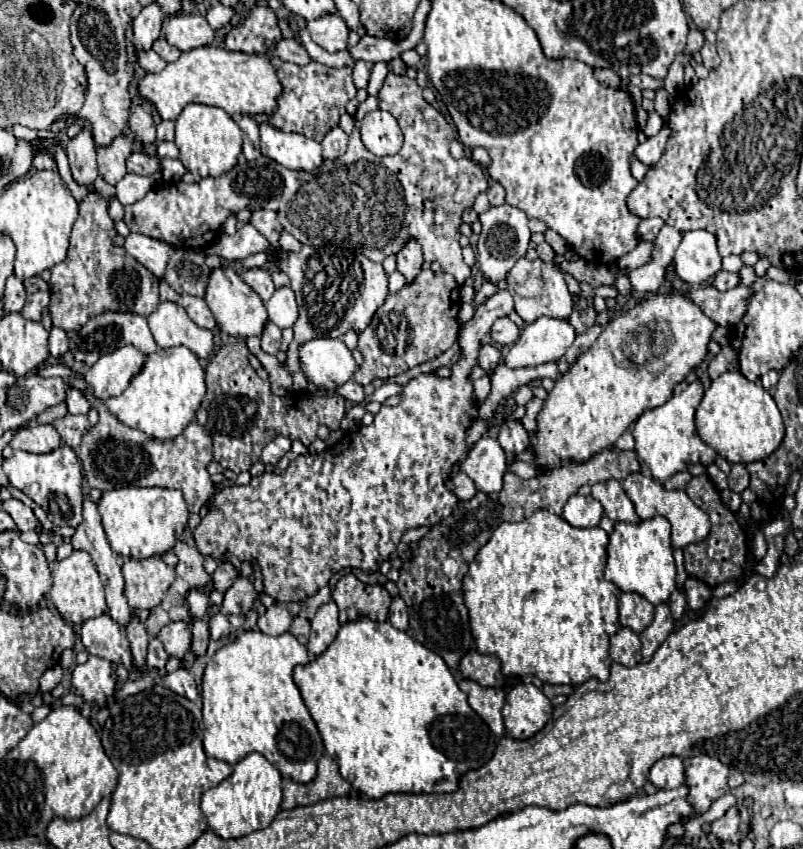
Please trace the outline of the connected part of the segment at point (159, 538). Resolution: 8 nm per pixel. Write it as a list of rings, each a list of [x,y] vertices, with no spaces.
[[[130,485],[104,491],[98,501],[98,511],[112,551],[132,559],[156,557],[170,551],[188,523],[188,509],[182,493],[164,487]]]

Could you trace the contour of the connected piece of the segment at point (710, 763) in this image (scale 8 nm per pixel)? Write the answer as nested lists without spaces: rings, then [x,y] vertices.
[[[696,755],[685,761],[685,783],[690,787],[688,801],[696,813],[704,813],[712,801],[722,797],[728,789],[728,765],[716,757]]]

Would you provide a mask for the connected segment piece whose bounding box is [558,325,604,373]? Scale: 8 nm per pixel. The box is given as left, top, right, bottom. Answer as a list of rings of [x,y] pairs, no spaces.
[[[592,325],[592,327],[588,327],[582,335],[578,335],[576,337],[576,341],[572,343],[572,347],[566,351],[566,355],[558,361],[558,369],[560,369],[560,373],[564,373],[568,367],[570,367],[570,363],[574,363],[576,361],[576,357],[580,355],[580,353],[584,353],[594,341],[596,341],[596,337],[602,333],[602,325]]]

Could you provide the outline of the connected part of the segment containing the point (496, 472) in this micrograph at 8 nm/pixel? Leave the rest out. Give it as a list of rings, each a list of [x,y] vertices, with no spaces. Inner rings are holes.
[[[484,435],[468,451],[460,467],[482,493],[494,493],[502,489],[502,477],[506,473],[506,455],[500,443]]]

